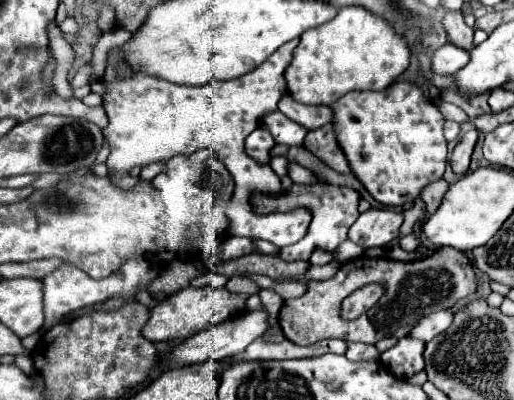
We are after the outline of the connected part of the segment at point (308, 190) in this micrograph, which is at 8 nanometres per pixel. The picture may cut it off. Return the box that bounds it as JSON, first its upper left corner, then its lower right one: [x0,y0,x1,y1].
[250,174,360,262]

